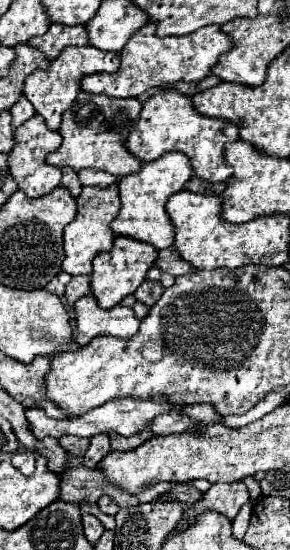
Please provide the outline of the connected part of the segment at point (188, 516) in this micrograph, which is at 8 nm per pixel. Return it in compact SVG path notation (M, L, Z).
M232 482L232 484L214 484L208 492L204 492L202 500L188 506L184 512L184 518L176 526L180 532L182 526L190 526L194 518L206 510L216 510L224 514L228 520L234 520L240 508L248 502L248 486L244 482Z

